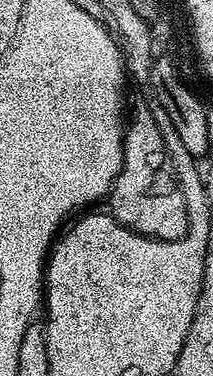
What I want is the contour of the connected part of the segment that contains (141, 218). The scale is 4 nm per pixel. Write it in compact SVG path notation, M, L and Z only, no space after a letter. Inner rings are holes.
M146 107L136 108L131 115L129 112L122 141L122 168L110 188L108 211L117 223L123 223L138 235L180 241L190 231L188 196L178 181L176 163L166 148L159 120L154 120L154 111Z

